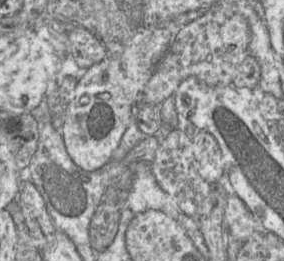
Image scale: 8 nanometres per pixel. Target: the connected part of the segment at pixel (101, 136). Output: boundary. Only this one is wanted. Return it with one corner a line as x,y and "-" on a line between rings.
159,24
153,29
141,26
119,57
106,57
94,64
78,81
74,97
65,109
62,136
68,155
80,169
97,171
112,159
131,117
135,115
145,85
178,28
175,24

